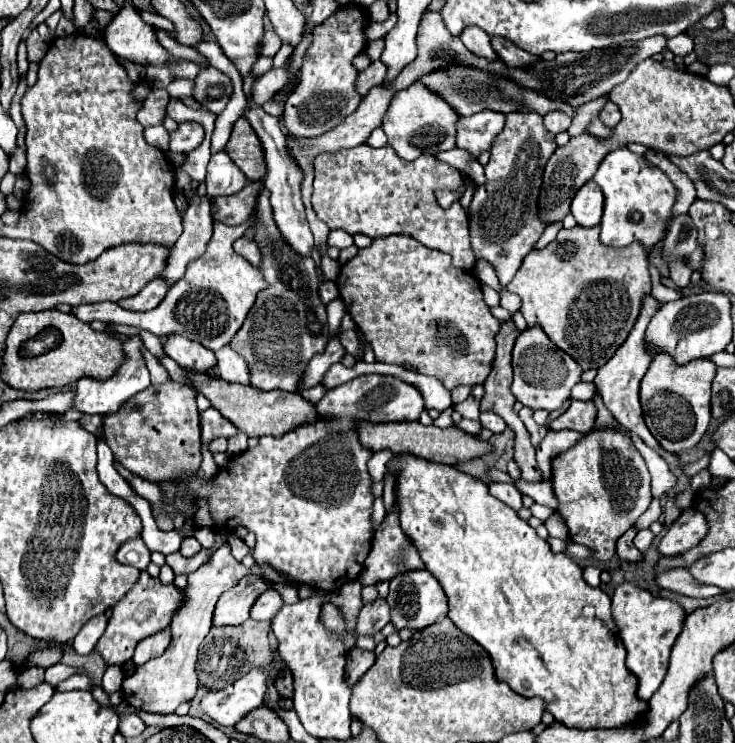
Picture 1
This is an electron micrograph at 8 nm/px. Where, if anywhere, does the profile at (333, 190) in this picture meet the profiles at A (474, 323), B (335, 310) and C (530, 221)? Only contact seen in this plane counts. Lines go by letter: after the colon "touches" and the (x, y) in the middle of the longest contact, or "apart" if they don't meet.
A: touches (425, 247)
B: apart
C: touches (469, 239)

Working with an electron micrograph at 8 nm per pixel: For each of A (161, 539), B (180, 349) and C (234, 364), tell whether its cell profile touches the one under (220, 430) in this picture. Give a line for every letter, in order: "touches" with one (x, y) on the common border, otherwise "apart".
A: apart
B: apart
C: apart

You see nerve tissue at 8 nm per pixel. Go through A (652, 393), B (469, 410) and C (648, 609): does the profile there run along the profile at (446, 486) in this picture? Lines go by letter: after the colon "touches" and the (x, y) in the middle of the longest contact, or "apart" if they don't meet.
A: apart
B: apart
C: touches (625, 652)

